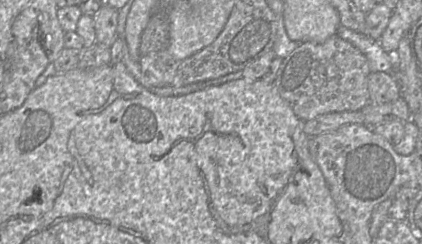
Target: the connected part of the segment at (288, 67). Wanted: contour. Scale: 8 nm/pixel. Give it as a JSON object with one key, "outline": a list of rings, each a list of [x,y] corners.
{"outline":[[[334,35],[322,43],[299,44],[283,60],[274,86],[296,117],[307,121],[327,113],[360,111],[371,103],[369,74],[366,56],[350,42]]]}

